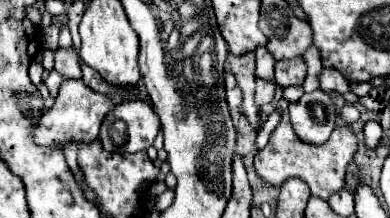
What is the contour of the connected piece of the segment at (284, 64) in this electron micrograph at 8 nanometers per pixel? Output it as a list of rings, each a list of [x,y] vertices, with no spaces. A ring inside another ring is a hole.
[[[284,59],[276,63],[276,81],[282,87],[302,85],[306,79],[306,63],[304,59]]]

